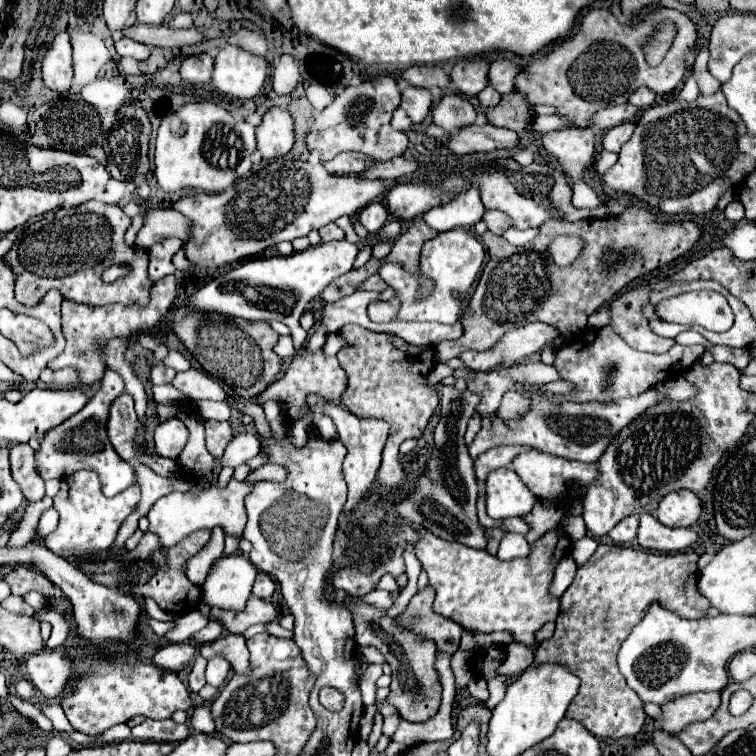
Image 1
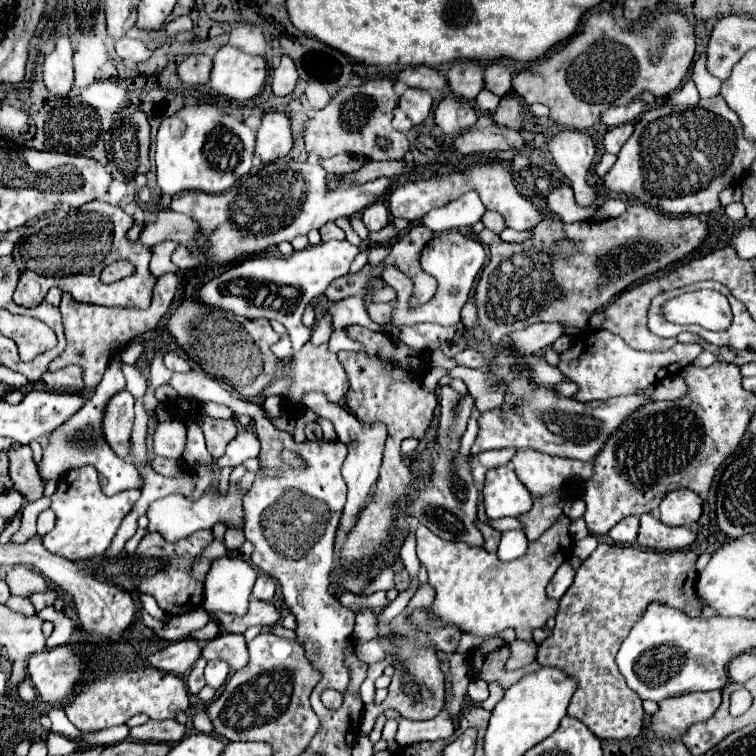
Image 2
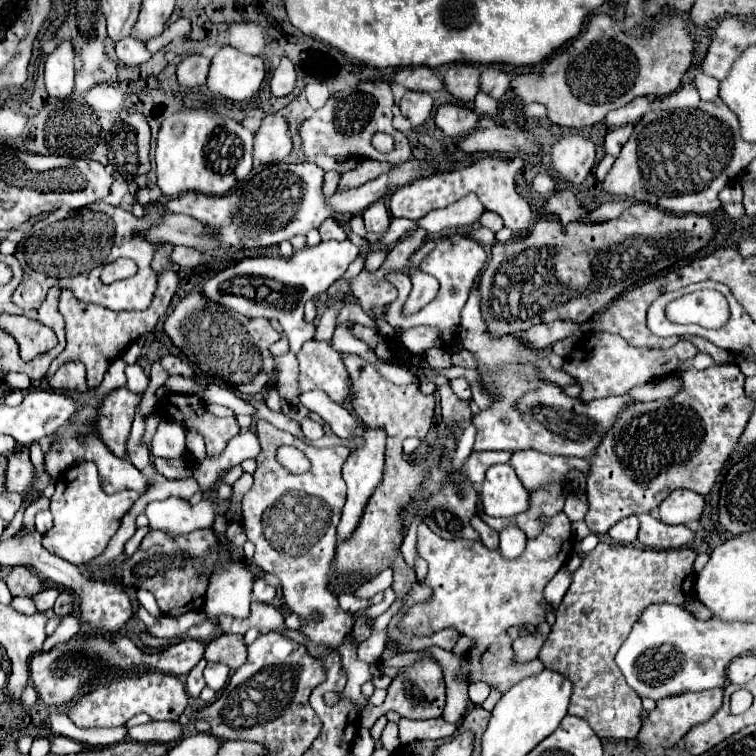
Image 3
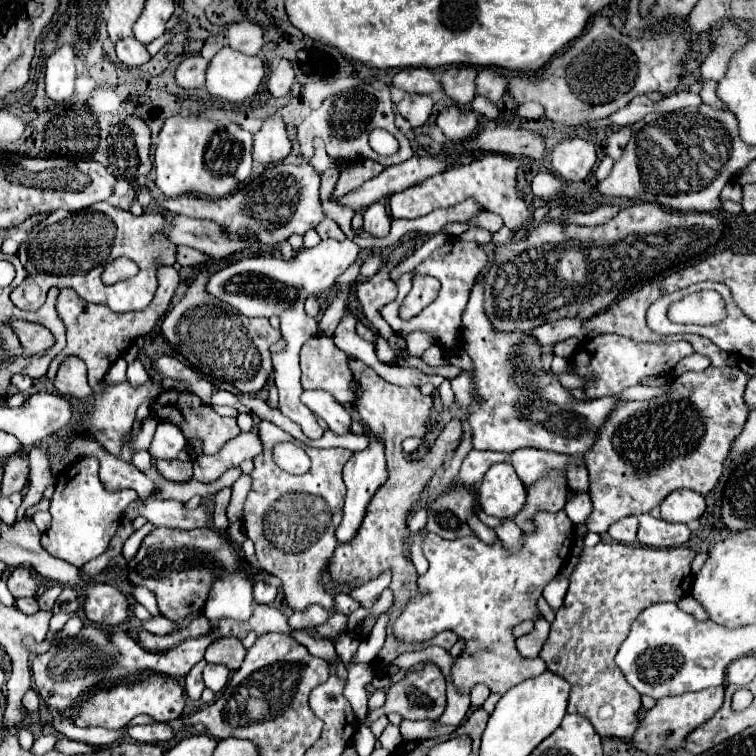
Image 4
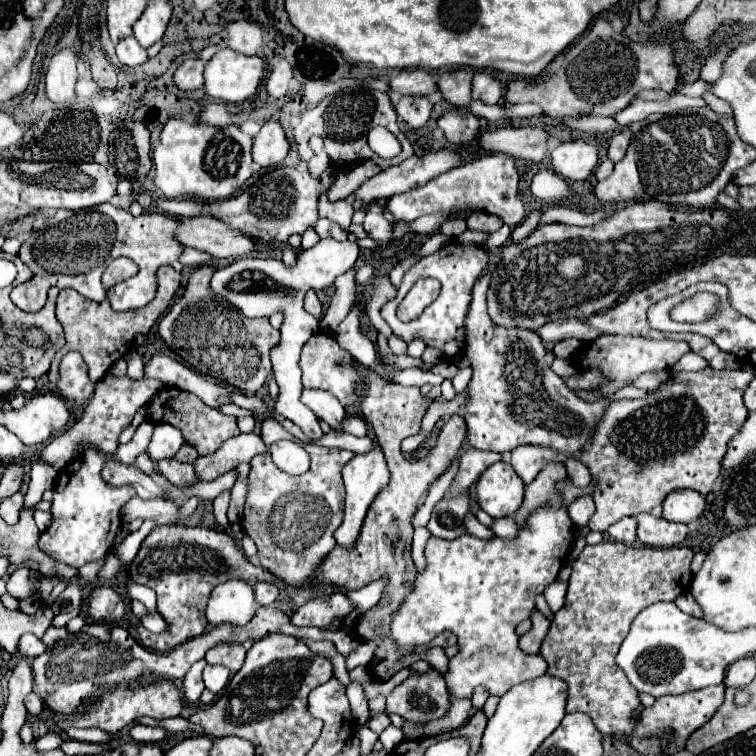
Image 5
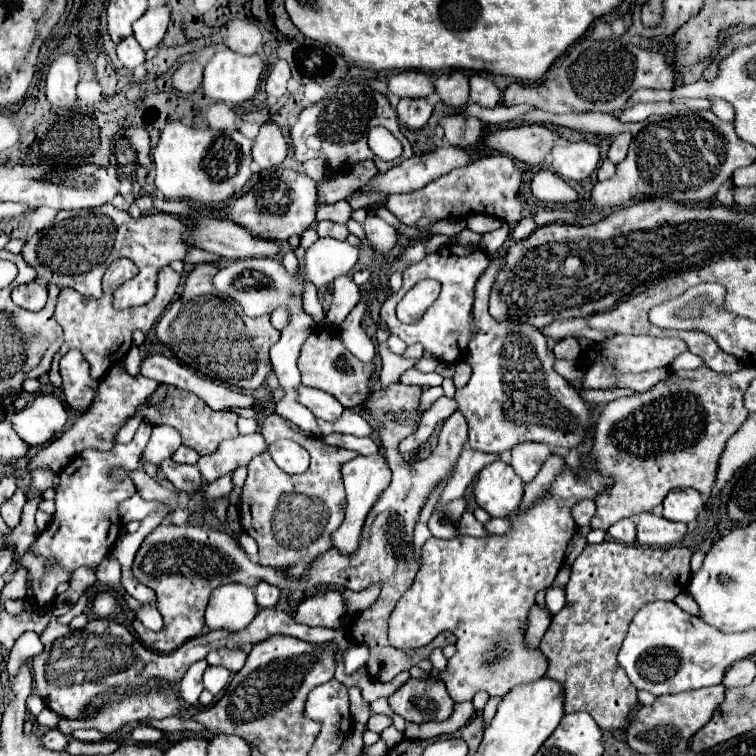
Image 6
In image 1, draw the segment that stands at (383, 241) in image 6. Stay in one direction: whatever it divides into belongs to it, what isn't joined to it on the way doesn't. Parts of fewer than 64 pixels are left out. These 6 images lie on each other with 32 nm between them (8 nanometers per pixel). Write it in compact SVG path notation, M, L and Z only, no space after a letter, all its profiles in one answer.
M372 202L372 204L368 204L366 208L360 210L358 218L360 218L360 222L364 224L364 228L368 232L378 232L384 226L384 222L386 222L388 212L386 212L386 208L380 202Z

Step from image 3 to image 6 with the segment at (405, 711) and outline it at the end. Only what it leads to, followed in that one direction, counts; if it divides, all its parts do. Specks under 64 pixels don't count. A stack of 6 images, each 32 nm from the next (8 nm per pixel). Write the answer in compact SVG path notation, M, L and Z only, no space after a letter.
M410 678L402 688L390 696L390 706L396 714L408 722L446 720L454 710L454 700L448 696L444 684L438 680L414 680Z

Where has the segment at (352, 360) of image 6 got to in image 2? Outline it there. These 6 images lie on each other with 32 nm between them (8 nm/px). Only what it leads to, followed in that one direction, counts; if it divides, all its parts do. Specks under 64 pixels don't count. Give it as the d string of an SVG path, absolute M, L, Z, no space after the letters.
M306 342L302 346L302 350L296 352L294 370L290 370L290 378L288 379L290 380L272 380L269 386L264 388L264 396L283 396L284 400L295 401L300 404L304 392L318 390L318 392L324 392L328 396L328 400L342 402L344 396L346 396L346 392L348 392L348 388L350 388L346 370L342 368L338 356L328 350L328 344L314 346L312 342Z

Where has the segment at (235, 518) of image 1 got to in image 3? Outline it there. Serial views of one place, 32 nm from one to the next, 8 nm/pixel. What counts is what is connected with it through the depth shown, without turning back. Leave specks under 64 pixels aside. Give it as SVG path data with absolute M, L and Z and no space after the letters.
M204 496L196 506L190 506L182 498L166 498L158 502L150 502L144 508L144 514L150 520L154 530L166 530L170 536L188 534L196 528L210 528L214 524L214 516L226 514L230 502L214 504L214 498Z

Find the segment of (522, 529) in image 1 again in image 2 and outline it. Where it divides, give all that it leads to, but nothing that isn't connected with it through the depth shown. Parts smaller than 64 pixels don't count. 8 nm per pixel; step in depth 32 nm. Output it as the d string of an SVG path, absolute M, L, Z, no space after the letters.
M514 517L488 519L489 519L488 524L500 532L504 532L506 530L523 530L522 523L517 518Z

